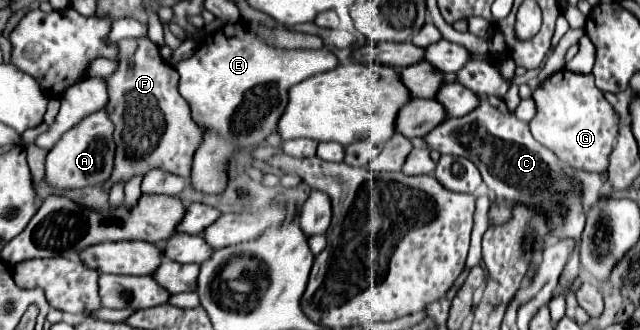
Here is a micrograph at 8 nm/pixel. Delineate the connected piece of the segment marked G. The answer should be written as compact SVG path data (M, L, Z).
M559 70L533 92L535 116L529 122L529 130L537 142L547 146L563 164L585 170L605 172L609 166L609 154L617 140L619 114L605 100L603 92L593 84L591 74L575 74Z

